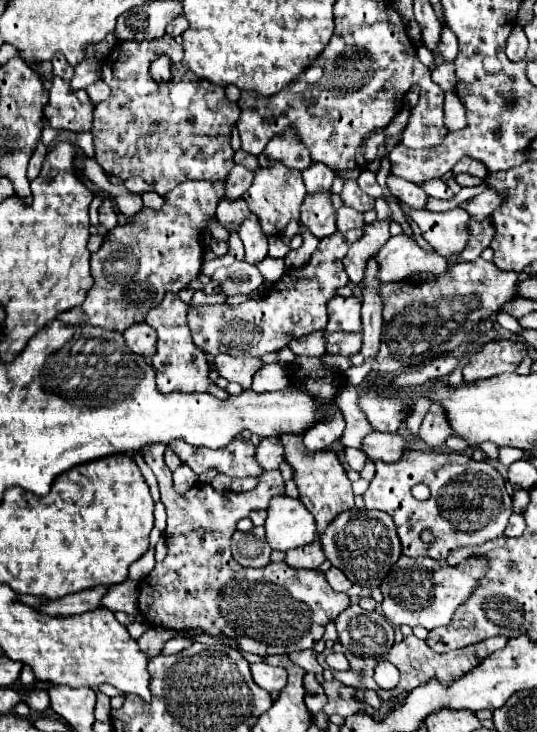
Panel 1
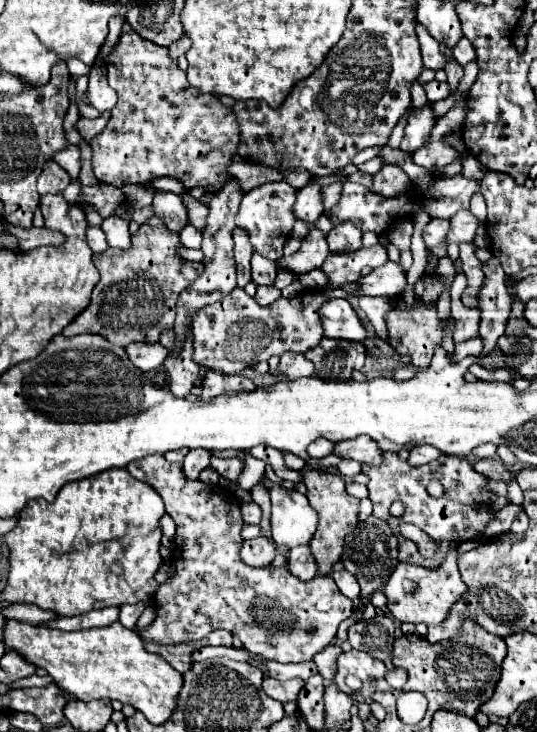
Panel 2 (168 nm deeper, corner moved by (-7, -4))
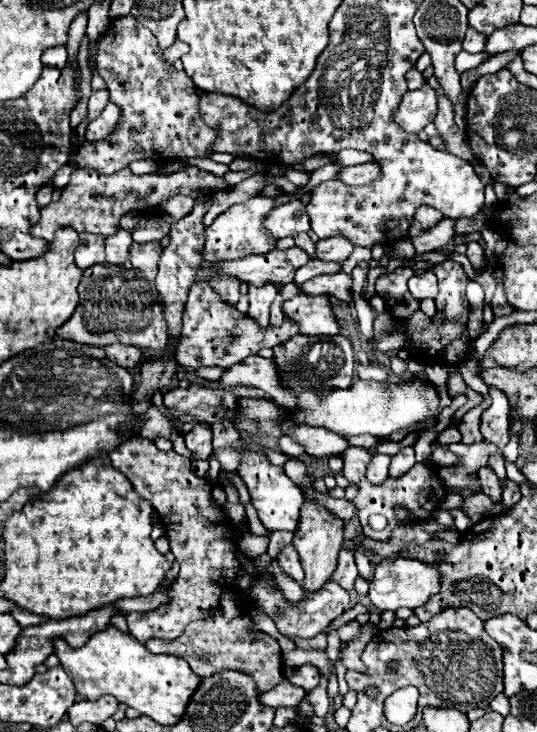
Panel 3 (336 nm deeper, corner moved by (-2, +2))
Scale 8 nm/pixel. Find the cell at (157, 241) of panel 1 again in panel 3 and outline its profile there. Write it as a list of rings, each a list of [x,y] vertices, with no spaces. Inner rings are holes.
[[[158,242],[132,244],[126,264],[94,264],[86,268],[78,286],[80,302],[76,306],[76,312],[58,328],[56,336],[100,348],[122,342],[140,350],[164,350],[168,346],[168,330],[162,300],[154,286],[160,254],[162,246]]]

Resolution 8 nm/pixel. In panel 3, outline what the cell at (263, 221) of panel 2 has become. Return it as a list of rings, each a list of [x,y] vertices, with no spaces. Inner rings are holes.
[[[252,196],[244,204],[234,204],[224,214],[220,214],[210,228],[206,228],[206,242],[202,248],[204,260],[216,262],[216,260],[238,260],[252,254],[264,254],[274,248],[274,240],[268,236],[268,230],[264,228],[266,214],[274,208],[274,198],[266,196]]]

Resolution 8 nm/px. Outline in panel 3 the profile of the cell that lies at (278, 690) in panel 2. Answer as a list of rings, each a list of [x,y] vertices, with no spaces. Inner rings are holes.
[[[282,680],[274,690],[260,696],[260,702],[268,708],[296,708],[300,700],[304,700],[306,692],[300,686],[290,684],[288,680]]]

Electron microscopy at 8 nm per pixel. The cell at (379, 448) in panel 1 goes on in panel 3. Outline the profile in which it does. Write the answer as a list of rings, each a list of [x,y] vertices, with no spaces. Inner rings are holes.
[[[304,424],[304,428],[292,428],[288,436],[294,442],[298,442],[308,456],[314,456],[314,458],[340,456],[348,448],[348,442],[344,436],[336,432],[328,432],[326,428],[308,428],[308,424]]]

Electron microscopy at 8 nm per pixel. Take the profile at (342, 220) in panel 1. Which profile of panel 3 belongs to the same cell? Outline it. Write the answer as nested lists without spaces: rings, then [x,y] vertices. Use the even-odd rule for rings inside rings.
[[[336,236],[336,238],[328,238],[328,240],[320,240],[316,244],[316,258],[342,264],[352,254],[352,250],[354,250],[354,246],[346,238]]]

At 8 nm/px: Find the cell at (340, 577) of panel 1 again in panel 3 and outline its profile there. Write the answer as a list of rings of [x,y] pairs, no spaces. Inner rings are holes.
[[[342,548],[340,558],[338,558],[338,568],[336,568],[332,580],[338,582],[342,588],[352,590],[356,576],[358,576],[358,570],[356,570],[356,562],[354,562],[354,552],[350,548]]]

